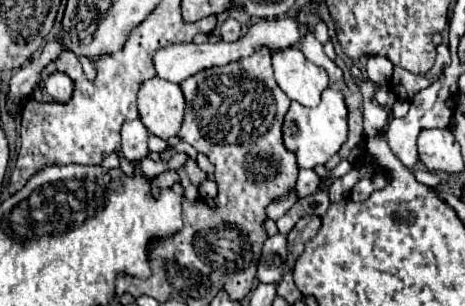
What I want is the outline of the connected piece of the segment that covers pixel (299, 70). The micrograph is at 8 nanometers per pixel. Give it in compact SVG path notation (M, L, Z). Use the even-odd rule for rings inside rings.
M290 46L288 50L272 50L274 78L290 100L302 106L316 106L322 90L328 86L328 74L322 66L306 60L304 54Z

